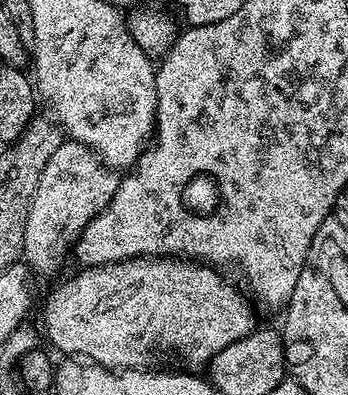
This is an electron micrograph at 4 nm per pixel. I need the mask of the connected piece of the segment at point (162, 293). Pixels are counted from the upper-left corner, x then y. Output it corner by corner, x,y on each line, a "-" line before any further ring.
136,256
133,260
120,260
114,264
99,264
85,266
80,269
78,276
70,278
66,284
61,284
45,300
45,309
41,312
41,324
45,327
45,336
69,358
92,358
102,368
120,370
122,368
139,368
142,370
173,369
183,372
200,373
223,346
229,346
239,338
251,334
259,324
253,317
253,308
245,301
245,296
237,292
233,284
224,280
222,273
216,267
204,262
198,262
192,258
162,258
159,256

